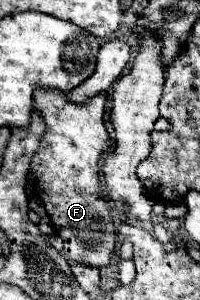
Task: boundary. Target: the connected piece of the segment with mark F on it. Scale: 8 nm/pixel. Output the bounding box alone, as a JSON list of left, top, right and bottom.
[30,89,116,267]

